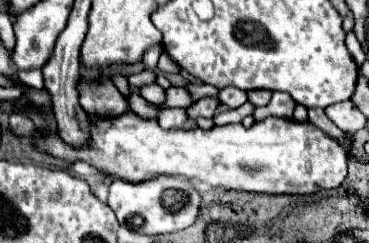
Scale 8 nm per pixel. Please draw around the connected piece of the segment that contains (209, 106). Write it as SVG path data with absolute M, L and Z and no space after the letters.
M202 98L198 100L196 104L192 104L190 108L186 108L188 116L192 118L198 118L198 116L204 116L204 118L212 118L214 116L214 110L218 108L218 98Z

